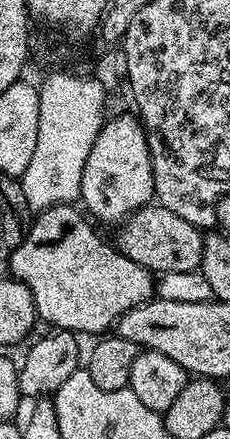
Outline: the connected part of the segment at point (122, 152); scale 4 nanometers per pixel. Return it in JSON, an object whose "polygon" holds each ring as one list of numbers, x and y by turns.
{"polygon":[[134,113,118,115,115,119,107,118,92,145,92,153,88,153,88,161,84,163,81,206,99,224,102,222,118,225,133,211,139,211,154,198,152,157,141,118]]}

